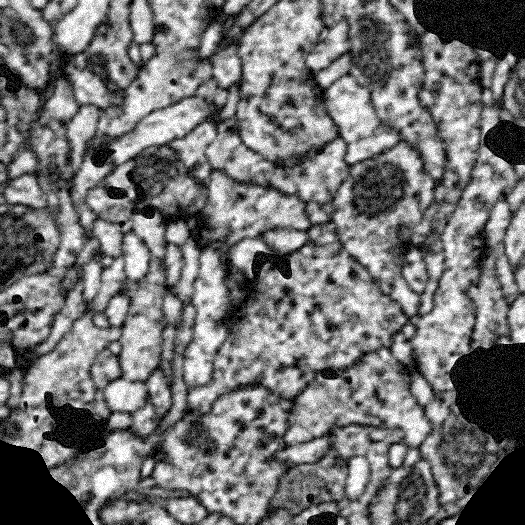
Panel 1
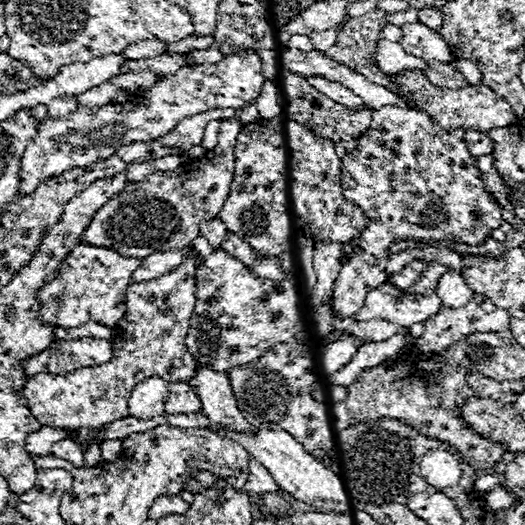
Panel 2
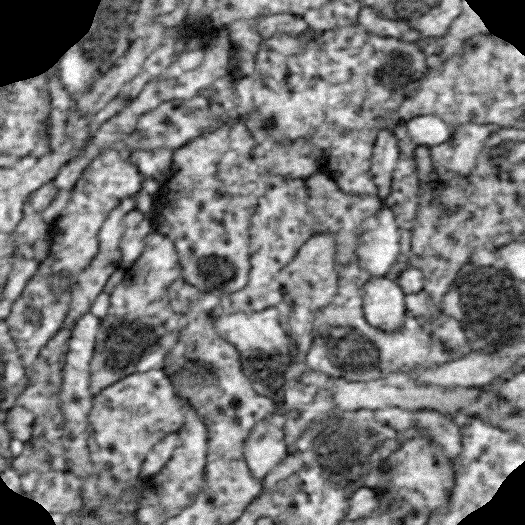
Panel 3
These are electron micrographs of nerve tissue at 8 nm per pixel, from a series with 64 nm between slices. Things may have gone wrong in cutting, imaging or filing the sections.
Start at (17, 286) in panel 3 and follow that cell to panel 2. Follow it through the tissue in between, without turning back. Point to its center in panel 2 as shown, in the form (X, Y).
(63, 107)

